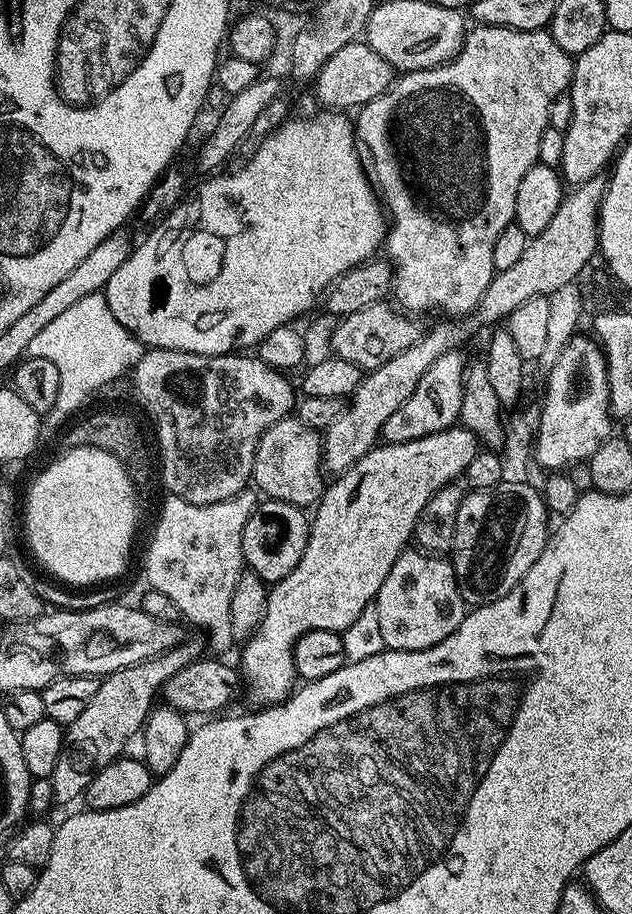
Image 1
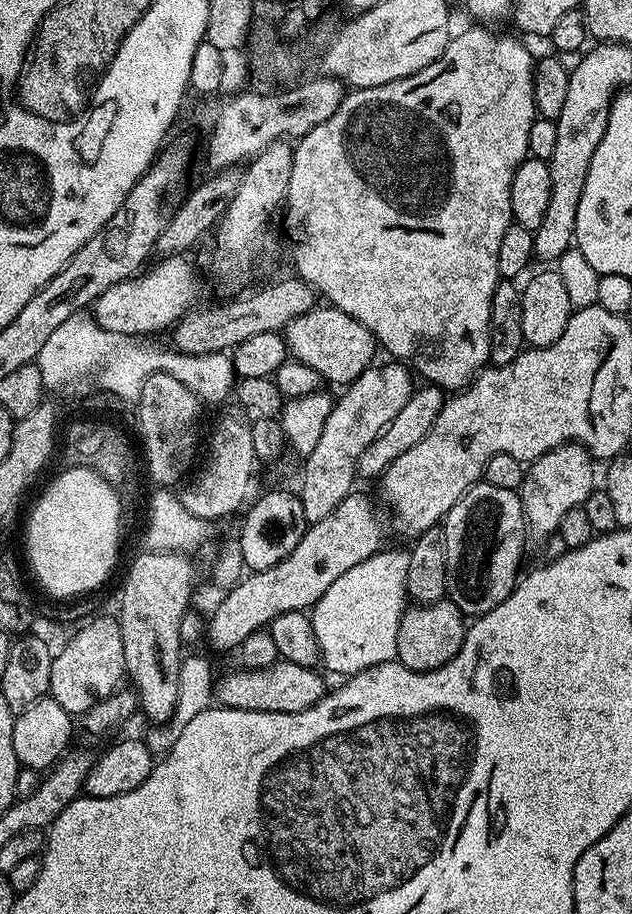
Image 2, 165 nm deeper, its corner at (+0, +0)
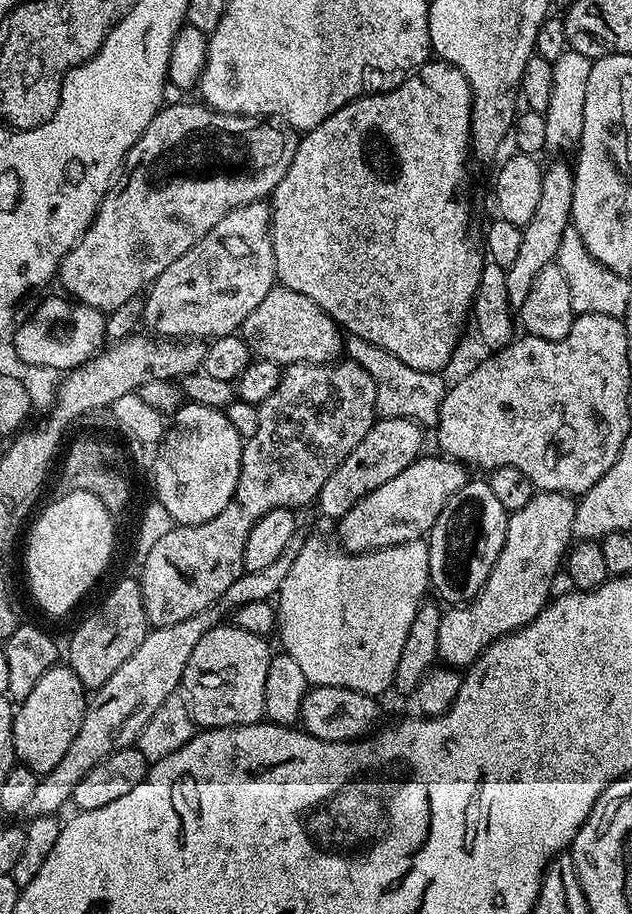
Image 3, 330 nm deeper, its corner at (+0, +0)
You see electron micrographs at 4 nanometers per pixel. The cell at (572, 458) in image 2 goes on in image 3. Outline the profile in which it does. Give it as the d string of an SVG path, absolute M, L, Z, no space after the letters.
M537 491L530 502L522 506L522 510L509 515L502 554L498 554L498 562L494 562L494 570L490 570L490 578L486 578L482 591L467 604L449 607L441 615L436 655L445 665L456 670L468 669L495 640L509 636L519 628L525 628L548 605L553 595L552 579L555 578L556 571L561 571L565 555L574 540L572 527L575 513L576 500L573 497L562 492Z

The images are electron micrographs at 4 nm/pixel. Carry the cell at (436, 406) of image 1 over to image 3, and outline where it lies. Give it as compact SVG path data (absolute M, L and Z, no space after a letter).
M383 417L377 419L372 429L346 454L346 458L326 478L322 490L316 496L315 507L320 507L320 512L326 519L339 522L359 500L366 498L370 490L378 490L385 482L390 482L401 470L406 470L410 462L414 462L425 451L424 448L425 429L408 417Z

